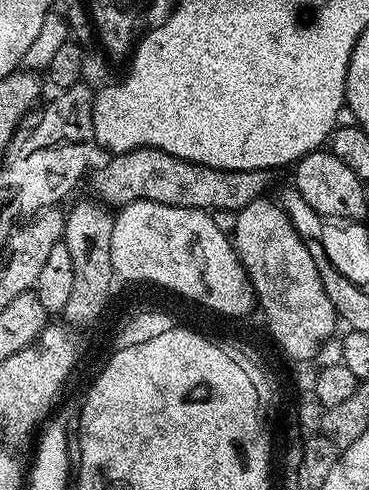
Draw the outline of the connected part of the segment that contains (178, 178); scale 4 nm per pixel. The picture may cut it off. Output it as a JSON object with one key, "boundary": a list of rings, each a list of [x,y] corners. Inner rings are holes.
{"boundary":[[[131,149],[129,153],[118,153],[107,159],[109,161],[92,177],[91,192],[109,207],[123,207],[135,201],[153,201],[187,209],[225,209],[230,215],[236,215],[252,200],[265,196],[264,188],[270,177],[266,169],[226,171],[195,165],[161,149]]]}

